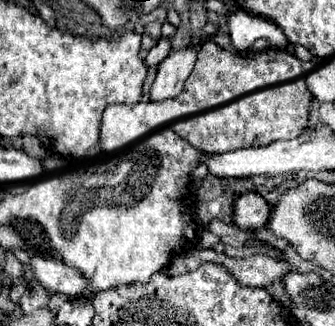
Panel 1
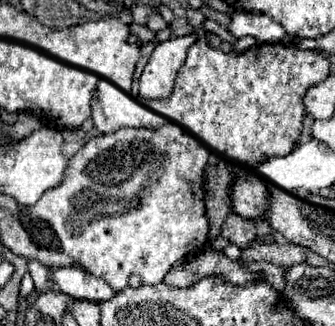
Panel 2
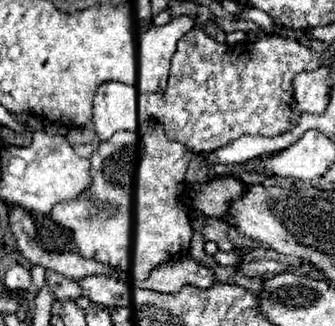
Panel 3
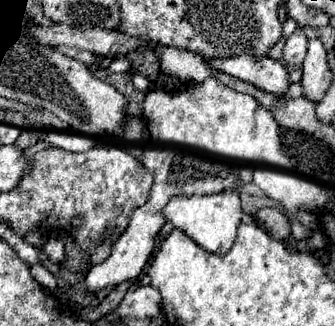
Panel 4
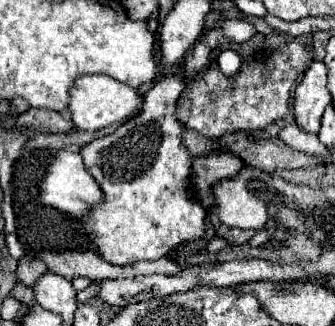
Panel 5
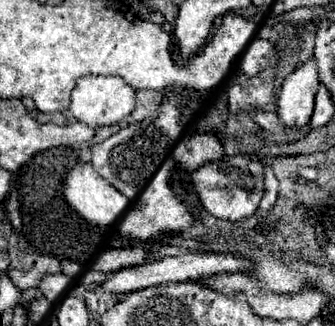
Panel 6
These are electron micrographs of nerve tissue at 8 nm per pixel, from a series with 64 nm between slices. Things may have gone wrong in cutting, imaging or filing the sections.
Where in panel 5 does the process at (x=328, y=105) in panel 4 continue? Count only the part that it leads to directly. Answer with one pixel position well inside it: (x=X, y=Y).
(x=28, y=273)

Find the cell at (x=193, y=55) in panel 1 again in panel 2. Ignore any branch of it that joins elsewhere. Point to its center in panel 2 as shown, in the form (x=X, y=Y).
(x=157, y=82)

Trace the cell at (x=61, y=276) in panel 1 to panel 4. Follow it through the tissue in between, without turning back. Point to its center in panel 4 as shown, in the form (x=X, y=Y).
(x=272, y=75)

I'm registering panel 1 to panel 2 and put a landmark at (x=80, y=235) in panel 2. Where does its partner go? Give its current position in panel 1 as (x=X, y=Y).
(x=71, y=225)

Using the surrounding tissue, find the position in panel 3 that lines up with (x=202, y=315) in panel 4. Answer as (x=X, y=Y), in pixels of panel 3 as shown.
(x=98, y=18)

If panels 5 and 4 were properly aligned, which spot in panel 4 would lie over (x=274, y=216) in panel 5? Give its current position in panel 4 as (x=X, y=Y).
(x=82, y=92)

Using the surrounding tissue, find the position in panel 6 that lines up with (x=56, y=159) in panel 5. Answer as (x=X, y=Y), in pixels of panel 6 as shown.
(x=66, y=165)

